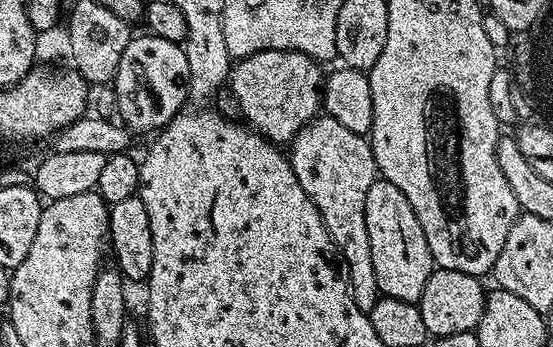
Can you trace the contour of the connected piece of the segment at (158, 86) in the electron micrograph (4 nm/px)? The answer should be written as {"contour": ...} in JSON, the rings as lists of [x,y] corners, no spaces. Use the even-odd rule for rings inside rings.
{"contour":[[[151,35],[143,36],[133,36],[126,51],[122,51],[114,78],[116,109],[120,112],[119,120],[133,134],[152,135],[169,125],[189,104],[190,67],[186,63],[183,44],[170,43],[170,39],[158,39]]]}

